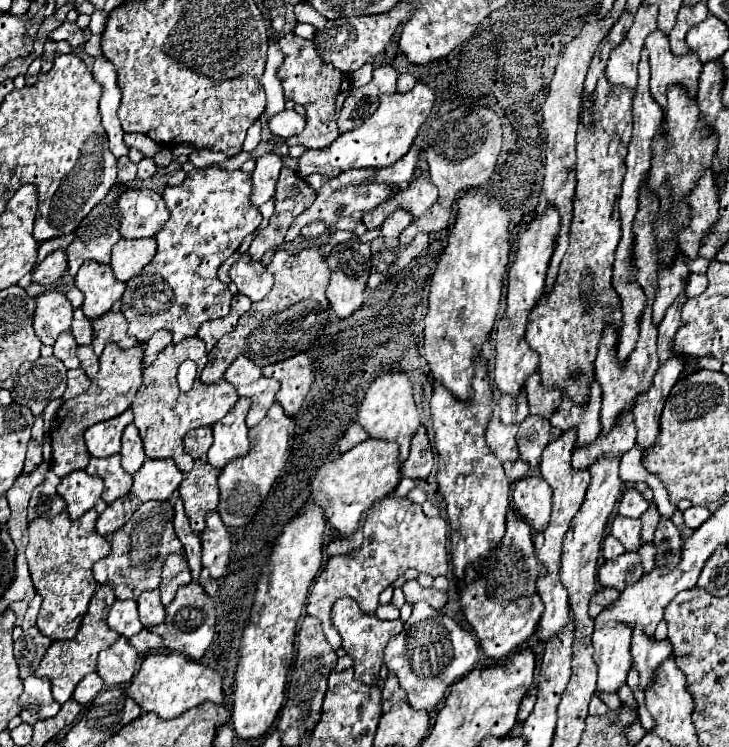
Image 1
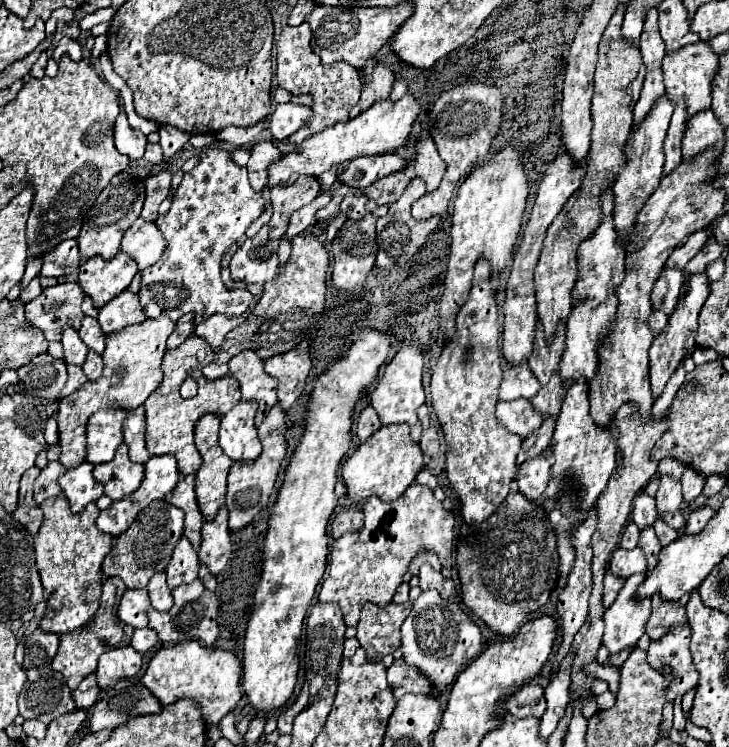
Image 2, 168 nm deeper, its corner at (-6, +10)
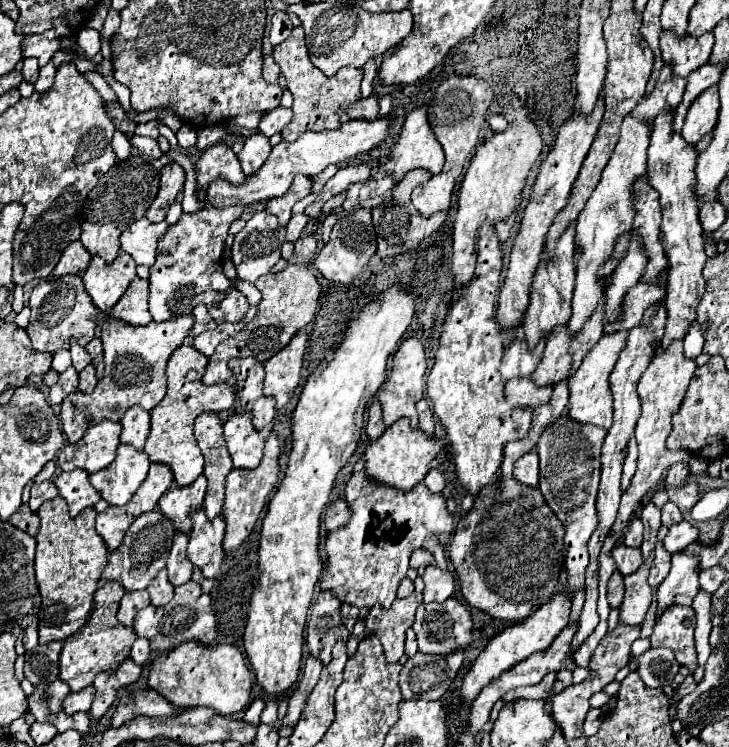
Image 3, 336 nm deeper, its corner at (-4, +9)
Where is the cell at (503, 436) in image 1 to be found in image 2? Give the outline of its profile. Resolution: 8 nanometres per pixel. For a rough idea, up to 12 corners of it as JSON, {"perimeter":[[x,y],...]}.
{"perimeter":[[530,400],[498,402],[498,420],[528,436],[542,424]]}

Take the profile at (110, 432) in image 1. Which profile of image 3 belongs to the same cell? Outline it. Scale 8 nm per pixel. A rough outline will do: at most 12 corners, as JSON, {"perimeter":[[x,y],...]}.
{"perimeter":[[118,421],[92,425],[60,451],[62,471],[96,473],[120,445]]}

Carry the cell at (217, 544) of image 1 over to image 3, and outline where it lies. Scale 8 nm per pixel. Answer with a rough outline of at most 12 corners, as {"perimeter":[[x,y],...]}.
{"perimeter":[[192,515],[190,561],[212,579],[224,561],[224,517]]}

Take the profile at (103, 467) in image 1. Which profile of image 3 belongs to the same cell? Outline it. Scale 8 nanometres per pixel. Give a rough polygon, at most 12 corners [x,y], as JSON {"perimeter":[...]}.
{"perimeter":[[120,445],[112,465],[90,475],[110,505],[126,505],[150,459]]}

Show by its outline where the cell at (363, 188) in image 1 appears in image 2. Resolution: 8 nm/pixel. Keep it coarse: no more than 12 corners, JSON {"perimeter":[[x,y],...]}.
{"perimeter":[[330,190],[290,218],[286,238],[302,234],[314,214],[330,202]]}

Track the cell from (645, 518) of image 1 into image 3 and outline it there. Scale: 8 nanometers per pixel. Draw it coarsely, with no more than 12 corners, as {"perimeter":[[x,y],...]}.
{"perimeter":[[674,465],[668,471],[666,487],[678,487],[686,481],[688,465]]}

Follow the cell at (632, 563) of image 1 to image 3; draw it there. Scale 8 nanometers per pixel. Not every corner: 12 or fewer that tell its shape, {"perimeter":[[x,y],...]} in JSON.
{"perimeter":[[626,545],[612,549],[612,559],[622,575],[642,565],[640,549]]}

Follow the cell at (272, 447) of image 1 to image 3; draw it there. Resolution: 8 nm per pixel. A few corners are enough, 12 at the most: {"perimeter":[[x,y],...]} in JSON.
{"perimeter":[[272,431],[256,469],[226,477],[224,551],[252,533],[280,477]]}

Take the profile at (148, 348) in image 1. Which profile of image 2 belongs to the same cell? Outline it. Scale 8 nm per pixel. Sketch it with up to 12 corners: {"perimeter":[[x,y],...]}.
{"perimeter":[[194,312],[178,320],[168,348],[178,348],[196,328]]}

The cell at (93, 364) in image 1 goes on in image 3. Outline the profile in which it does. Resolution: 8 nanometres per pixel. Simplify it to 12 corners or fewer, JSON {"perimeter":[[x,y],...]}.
{"perimeter":[[88,365],[80,371],[78,389],[92,393],[96,387],[96,369]]}

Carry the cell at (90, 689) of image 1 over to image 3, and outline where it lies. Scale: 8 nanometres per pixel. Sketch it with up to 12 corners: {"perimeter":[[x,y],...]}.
{"perimeter":[[92,685],[64,699],[66,713],[88,713],[94,697]]}

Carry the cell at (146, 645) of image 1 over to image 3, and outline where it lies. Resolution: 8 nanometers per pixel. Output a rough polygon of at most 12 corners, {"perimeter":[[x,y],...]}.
{"perimeter":[[138,637],[130,657],[144,665],[150,657],[148,639]]}

